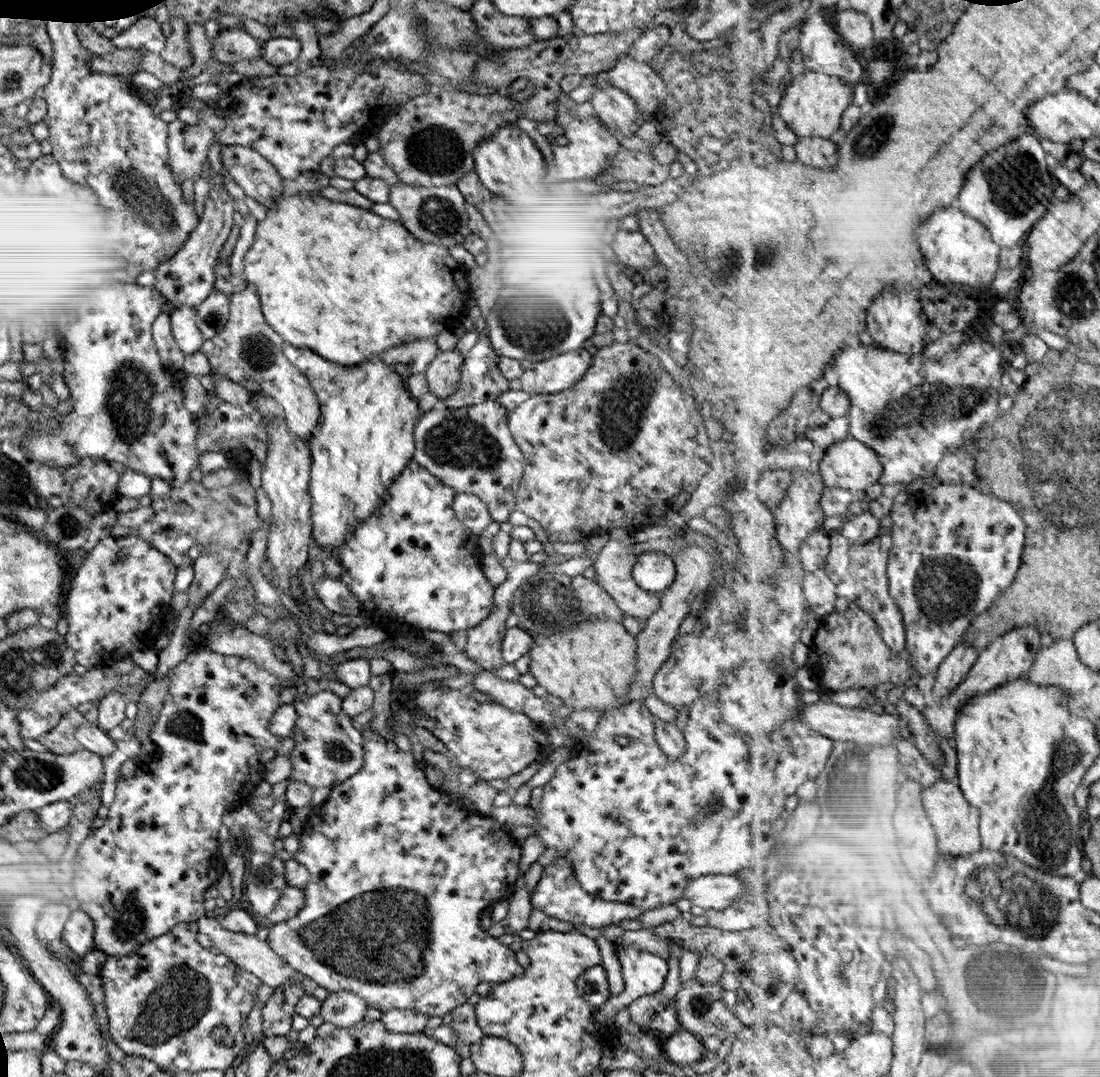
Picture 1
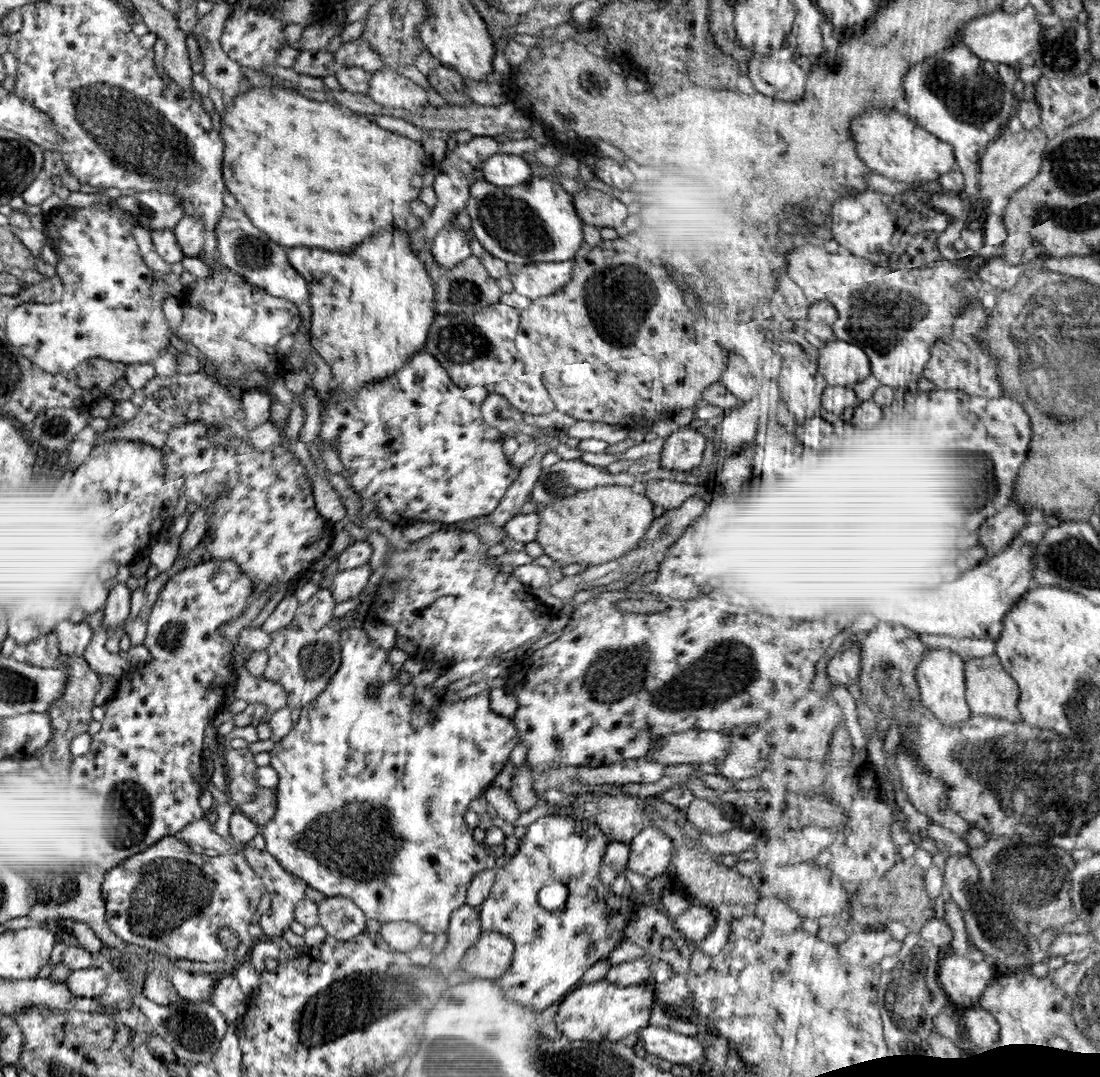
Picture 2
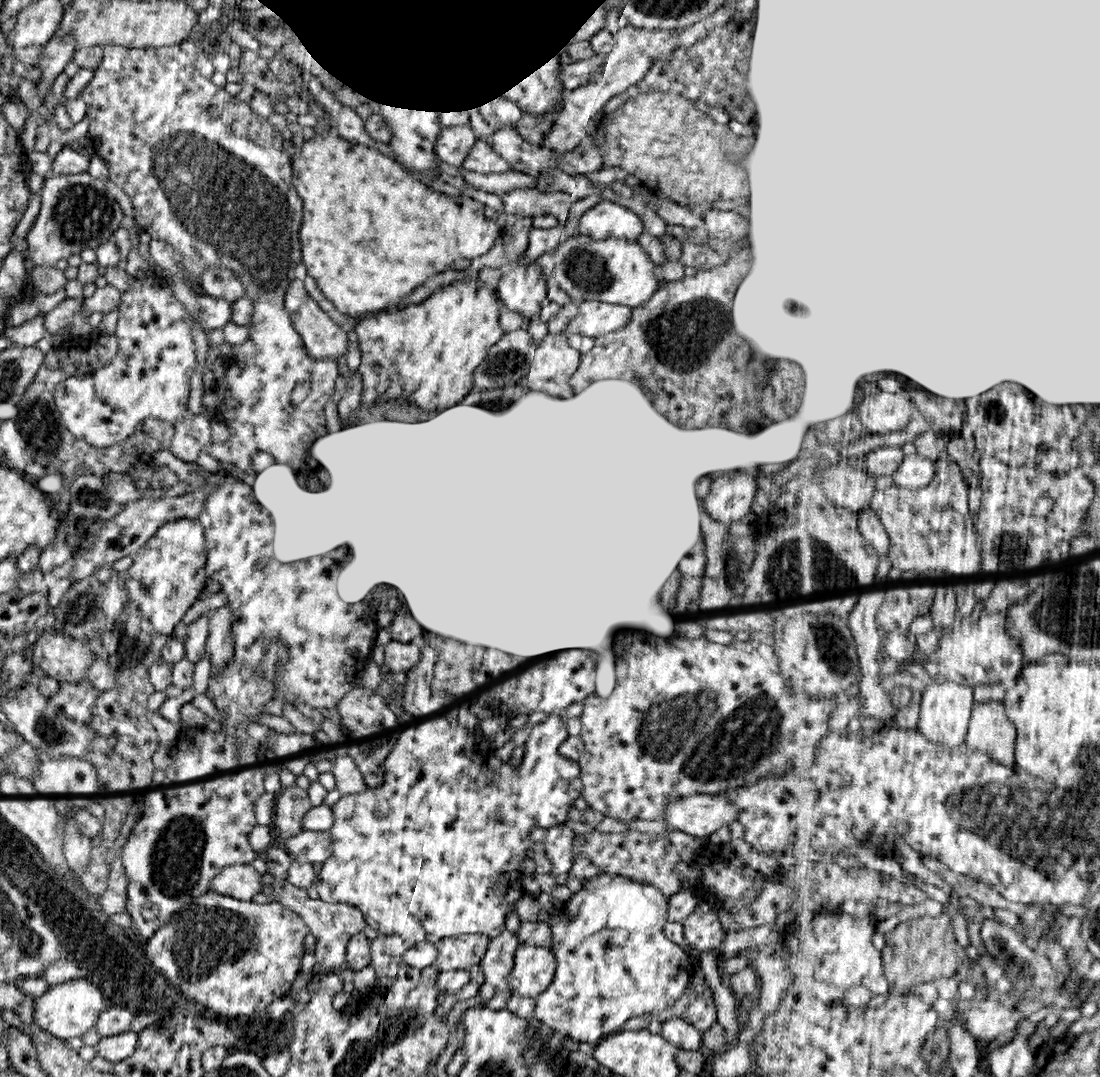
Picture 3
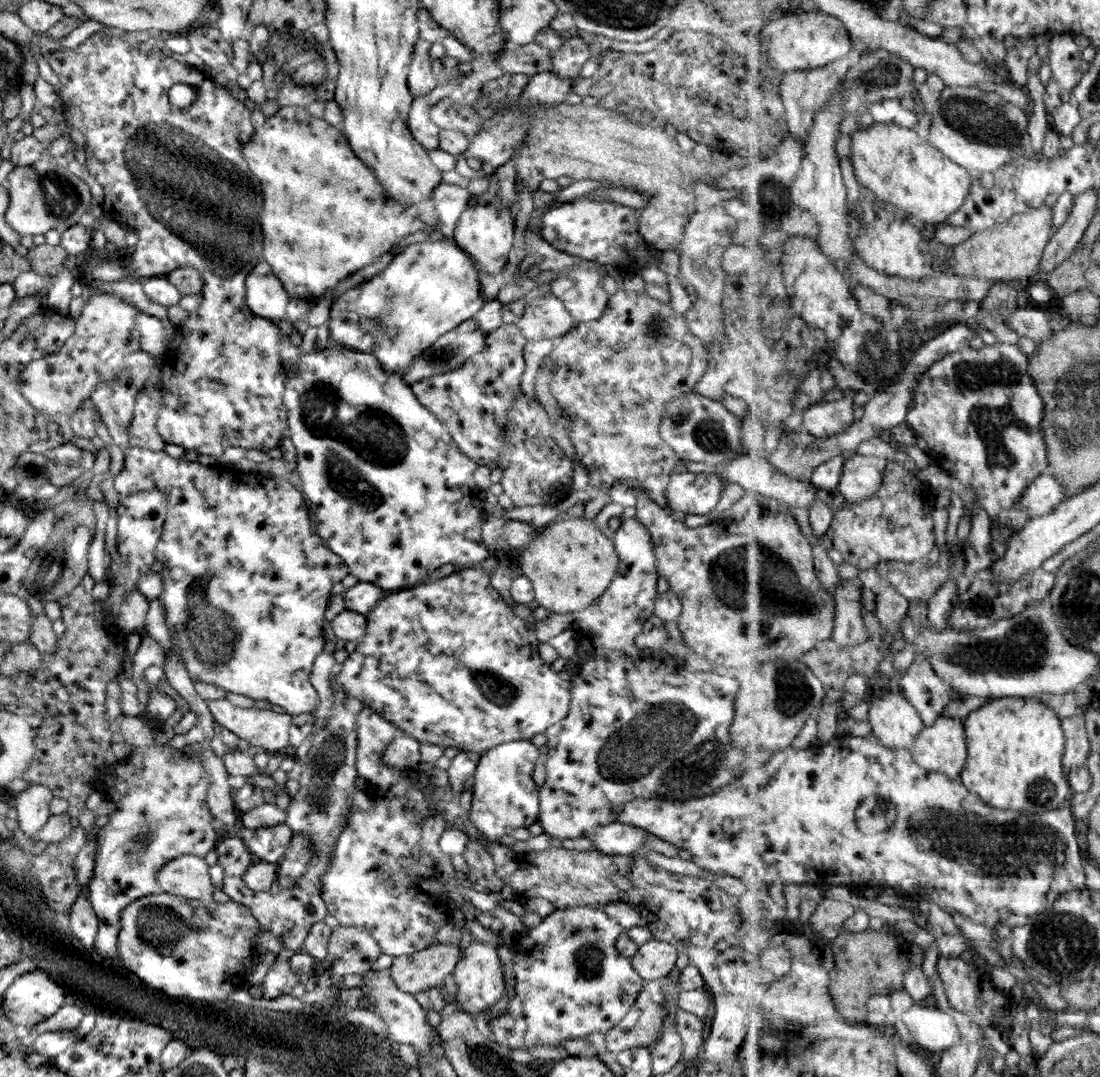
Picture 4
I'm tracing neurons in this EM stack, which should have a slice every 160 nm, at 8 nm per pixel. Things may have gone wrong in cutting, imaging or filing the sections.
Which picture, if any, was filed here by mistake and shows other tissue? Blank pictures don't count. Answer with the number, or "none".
none

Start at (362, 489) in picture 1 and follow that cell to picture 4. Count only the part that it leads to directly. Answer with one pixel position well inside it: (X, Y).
(431, 287)

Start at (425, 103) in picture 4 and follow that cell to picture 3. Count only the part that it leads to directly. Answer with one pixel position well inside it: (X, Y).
(452, 144)

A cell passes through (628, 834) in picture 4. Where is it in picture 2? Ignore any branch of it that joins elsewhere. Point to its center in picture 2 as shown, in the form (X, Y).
(690, 747)

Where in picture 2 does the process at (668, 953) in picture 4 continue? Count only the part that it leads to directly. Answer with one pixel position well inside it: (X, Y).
(650, 854)

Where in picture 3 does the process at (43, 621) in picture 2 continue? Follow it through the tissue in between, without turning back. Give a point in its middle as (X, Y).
(67, 660)

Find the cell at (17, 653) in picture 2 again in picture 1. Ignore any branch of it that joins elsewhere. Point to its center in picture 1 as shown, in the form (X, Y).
(61, 740)

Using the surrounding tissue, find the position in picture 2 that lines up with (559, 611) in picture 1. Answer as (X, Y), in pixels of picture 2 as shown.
(577, 495)

